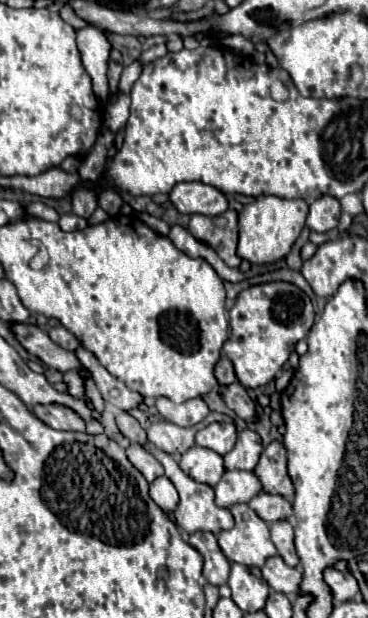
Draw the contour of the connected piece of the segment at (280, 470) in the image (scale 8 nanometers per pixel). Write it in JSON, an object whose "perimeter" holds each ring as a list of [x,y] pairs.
{"perimeter":[[[273,441],[263,449],[263,455],[257,467],[253,469],[253,473],[259,477],[265,493],[281,495],[287,501],[293,499],[295,489],[287,475],[287,457],[285,457],[285,449],[281,443]]]}

